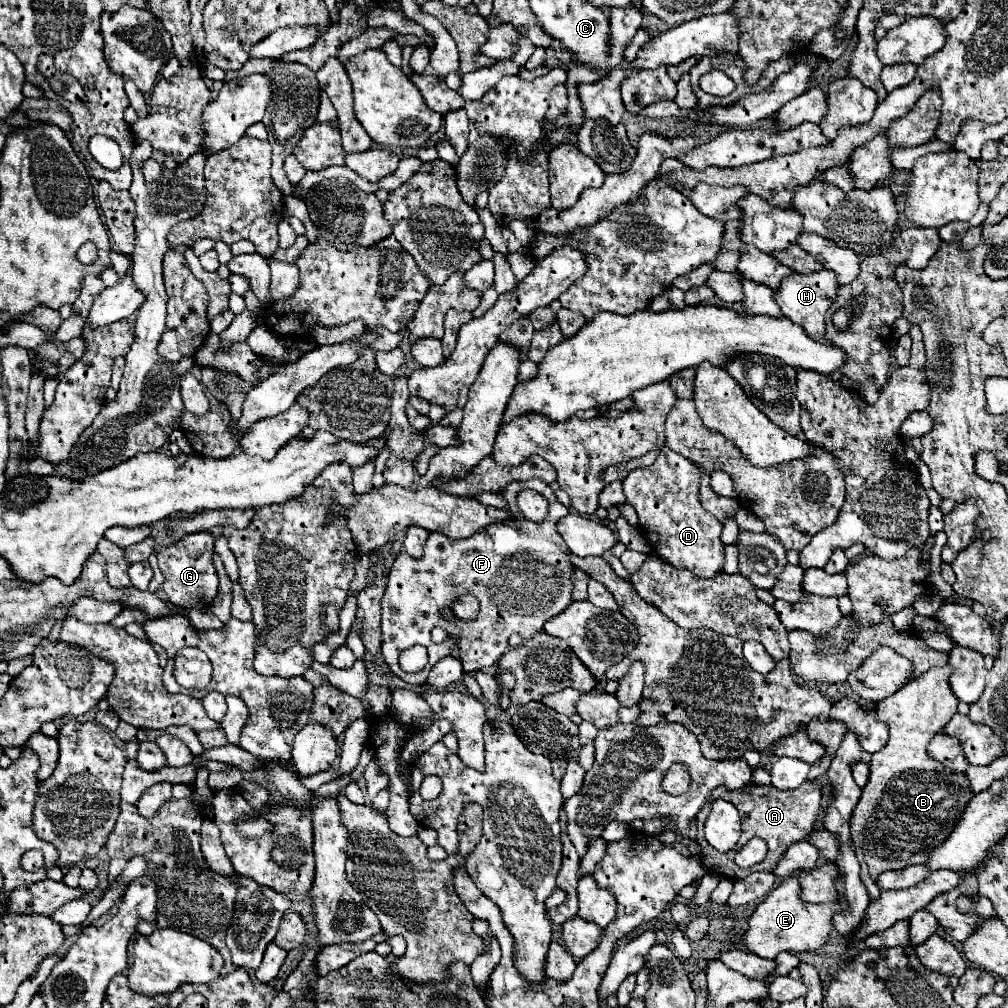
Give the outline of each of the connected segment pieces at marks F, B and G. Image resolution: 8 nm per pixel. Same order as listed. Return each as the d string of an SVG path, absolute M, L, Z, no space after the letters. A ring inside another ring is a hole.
M540 479L508 483L498 497L508 501L508 519L500 519L468 539L448 539L448 535L432 531L422 559L412 559L402 551L392 565L382 597L382 655L392 673L406 683L424 685L428 671L442 657L450 655L454 647L460 651L466 673L490 669L508 651L508 637L512 633L520 633L524 639L538 635L548 619L562 613L574 601L572 575L576 569L568 559L568 545L556 531L556 523L568 515L568 509L556 499L550 485ZM522 489L540 491L548 499L548 517L540 525L524 519L516 505L516 495ZM466 593L480 601L480 615L474 621L456 619L456 615L450 621L444 619L442 611L450 609ZM432 627L446 629L450 639L434 645L430 639ZM414 645L428 649L428 665L420 673L406 673L400 669L398 657Z
M948 665L932 667L932 671L912 679L876 705L876 717L888 723L890 737L870 759L870 779L850 821L852 847L862 865L860 877L870 893L870 901L876 901L882 893L876 883L878 875L888 869L904 869L912 861L916 865L926 863L932 847L948 839L974 797L964 773L948 771L948 767L928 755L930 739L952 719L958 707L958 699L948 687L950 673L952 667ZM868 861L876 861L876 865L868 865Z
M196 531L192 535L186 535L178 539L172 545L158 549L158 567L164 573L162 591L168 595L168 601L192 609L192 607L208 607L218 591L218 575L212 565L214 555L214 535L206 531Z

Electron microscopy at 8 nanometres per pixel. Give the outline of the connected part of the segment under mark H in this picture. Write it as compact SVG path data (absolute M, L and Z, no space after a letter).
M822 269L818 273L808 273L808 275L792 273L782 281L782 285L776 291L774 299L780 305L784 317L788 317L790 321L802 325L804 331L812 339L822 341L826 337L826 317L830 313L830 307L836 301L838 289L840 289L840 285L836 283L836 275L832 275L832 271L828 271L828 269Z

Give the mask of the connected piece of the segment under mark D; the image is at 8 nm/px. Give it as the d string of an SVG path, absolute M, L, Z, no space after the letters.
M664 447L650 467L630 471L622 485L626 501L634 505L638 513L640 531L646 535L652 551L656 551L668 565L692 571L702 579L724 573L726 545L720 541L722 523L710 511L704 511L698 495L700 469L690 459Z

